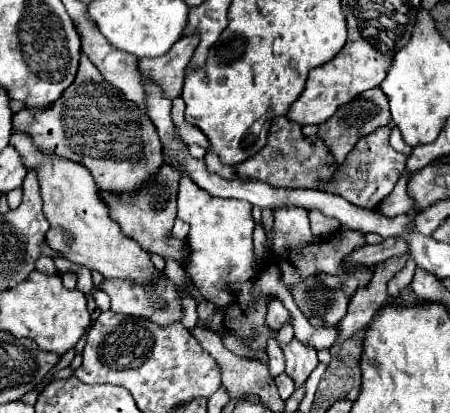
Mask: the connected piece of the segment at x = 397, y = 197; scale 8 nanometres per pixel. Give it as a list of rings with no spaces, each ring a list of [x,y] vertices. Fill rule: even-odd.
[[[403,173],[403,177],[399,179],[399,183],[395,185],[395,189],[391,191],[391,195],[387,195],[387,199],[381,203],[379,213],[383,213],[385,217],[395,217],[401,213],[411,213],[413,209],[413,201],[407,195],[407,173]]]

